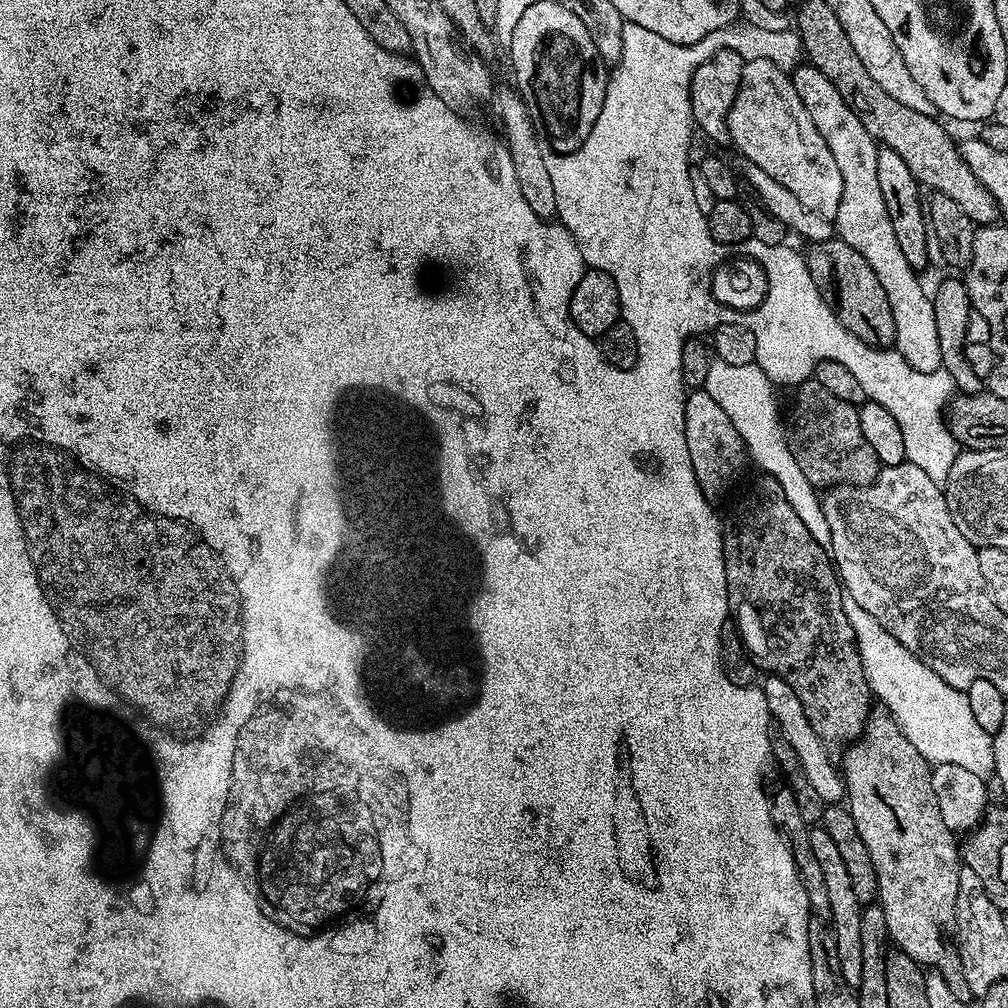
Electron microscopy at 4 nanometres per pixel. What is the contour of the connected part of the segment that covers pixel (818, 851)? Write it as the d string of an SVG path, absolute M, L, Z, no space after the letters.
M812 826L809 830L811 849L818 858L819 867L823 873L823 881L827 885L827 895L830 897L830 927L834 934L834 942L838 950L838 963L842 965L842 978L855 989L862 982L862 906L858 898L854 898L854 886L850 883L850 874L842 863L842 853L838 846L826 834L822 826Z

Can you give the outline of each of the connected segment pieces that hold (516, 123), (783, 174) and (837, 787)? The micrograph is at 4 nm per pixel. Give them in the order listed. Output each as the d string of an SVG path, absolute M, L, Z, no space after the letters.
M497 87L491 97L490 105L492 104L501 126L504 127L502 140L507 144L508 153L514 162L514 178L518 178L518 190L522 190L522 198L526 198L530 210L534 210L534 214L538 214L540 220L551 221L556 216L556 199L554 185L550 183L550 170L546 170L545 149L542 147L542 140L532 115L528 113L519 91L509 88Z
M767 58L745 63L744 77L728 115L728 138L743 159L762 166L774 182L782 182L810 210L835 221L838 202L842 202L842 173L784 68Z
M771 674L763 677L762 687L766 694L766 706L769 717L780 727L779 735L790 742L790 750L798 754L798 762L802 762L802 774L806 774L806 782L818 794L818 798L824 800L825 805L836 806L845 799L846 785L839 767L832 765L832 760L828 757L829 745L814 734L814 726L810 726L810 718L806 718L806 710L802 710L802 702L798 702L798 694L790 690L790 686L782 678Z

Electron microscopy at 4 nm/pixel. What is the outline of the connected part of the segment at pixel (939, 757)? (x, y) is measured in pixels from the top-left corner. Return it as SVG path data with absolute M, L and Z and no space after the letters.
M872 622L860 624L856 645L862 658L864 677L872 688L873 697L898 722L902 734L926 758L929 765L963 766L973 774L989 777L995 773L993 733L982 730L974 722L967 691L950 686L926 666L902 642L895 640L885 628Z

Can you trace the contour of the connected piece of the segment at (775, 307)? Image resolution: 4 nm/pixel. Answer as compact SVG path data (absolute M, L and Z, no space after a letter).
M754 240L740 246L741 252L756 253L758 263L767 269L767 276L771 276L771 293L760 311L755 311L750 319L750 331L757 343L755 363L760 365L762 371L776 386L803 384L824 360L833 360L846 366L846 370L850 370L850 374L858 378L862 390L866 390L868 400L894 414L894 419L898 421L898 427L902 430L902 442L906 442L907 463L918 466L918 470L926 470L929 478L934 478L936 484L943 485L950 474L950 466L954 466L956 457L962 451L952 436L946 419L946 409L957 391L954 378L944 367L933 372L914 370L914 366L910 366L910 362L906 362L906 358L902 358L900 352L892 348L875 348L854 338L854 334L850 334L850 330L846 330L846 326L838 322L834 310L824 301L824 295L820 293L818 286L814 286L808 273L807 259L788 247L787 243L766 244Z

